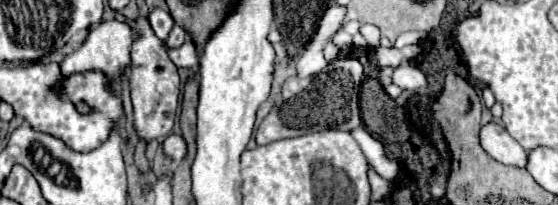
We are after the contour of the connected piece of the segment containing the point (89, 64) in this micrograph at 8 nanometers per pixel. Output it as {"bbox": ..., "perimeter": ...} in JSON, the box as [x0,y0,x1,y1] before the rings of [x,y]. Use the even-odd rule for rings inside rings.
{"bbox":[60,20,134,82],"perimeter":[[[118,20],[100,22],[96,28],[90,30],[90,34],[84,40],[84,44],[78,50],[74,50],[72,54],[68,54],[60,62],[62,74],[68,76],[68,74],[74,74],[74,72],[84,72],[84,70],[102,70],[114,82],[114,78],[118,74],[128,70],[128,64],[130,64],[130,44],[132,42],[134,42],[134,30],[128,24],[118,22]]]}

